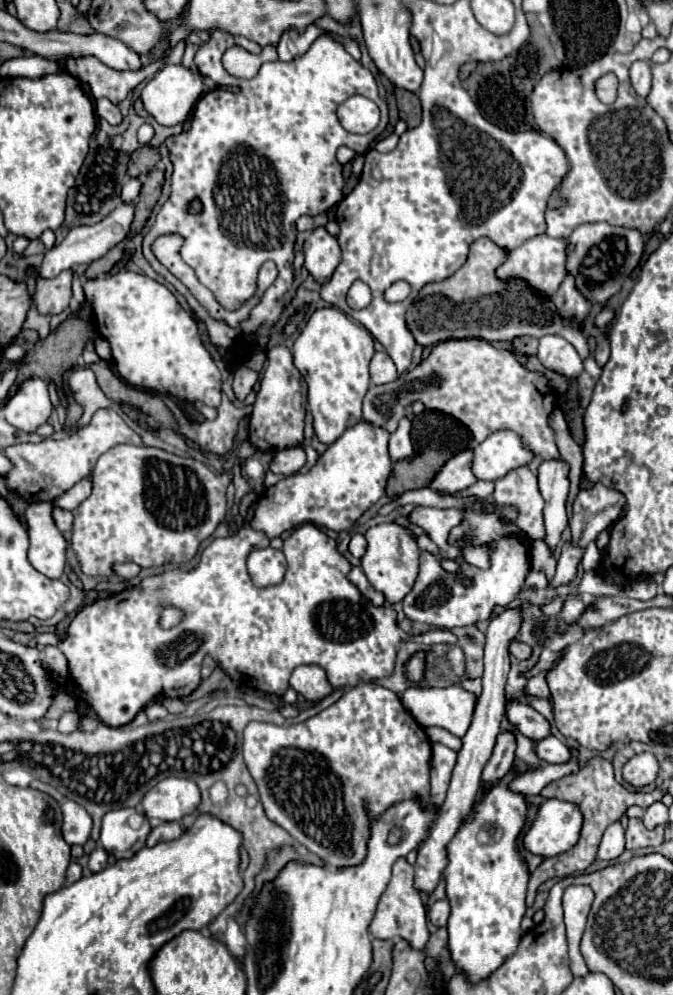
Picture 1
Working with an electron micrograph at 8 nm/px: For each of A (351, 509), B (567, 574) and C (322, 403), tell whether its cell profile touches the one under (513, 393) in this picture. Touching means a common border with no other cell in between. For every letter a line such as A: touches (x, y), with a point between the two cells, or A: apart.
A: touches (376, 426)
B: apart
C: touches (362, 401)

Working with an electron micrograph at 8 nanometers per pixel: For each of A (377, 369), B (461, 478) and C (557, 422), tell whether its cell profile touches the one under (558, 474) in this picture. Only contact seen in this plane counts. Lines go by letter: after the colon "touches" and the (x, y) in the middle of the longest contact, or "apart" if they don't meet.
A: apart
B: apart
C: touches (568, 479)

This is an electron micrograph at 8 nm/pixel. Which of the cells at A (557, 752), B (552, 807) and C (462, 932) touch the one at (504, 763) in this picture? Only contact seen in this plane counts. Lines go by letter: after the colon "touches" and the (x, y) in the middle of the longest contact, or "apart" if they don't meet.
A: apart
B: apart
C: touches (498, 780)

